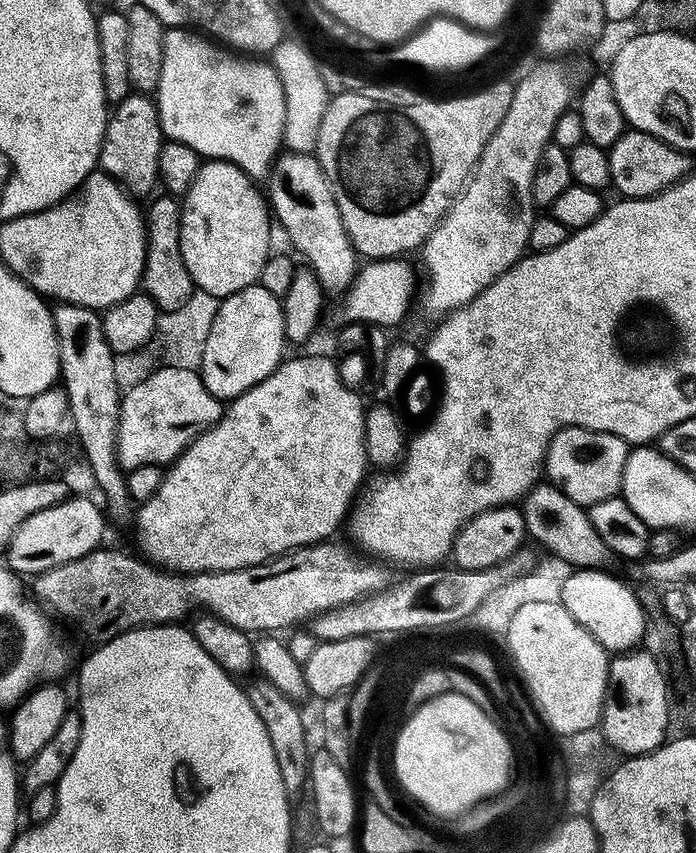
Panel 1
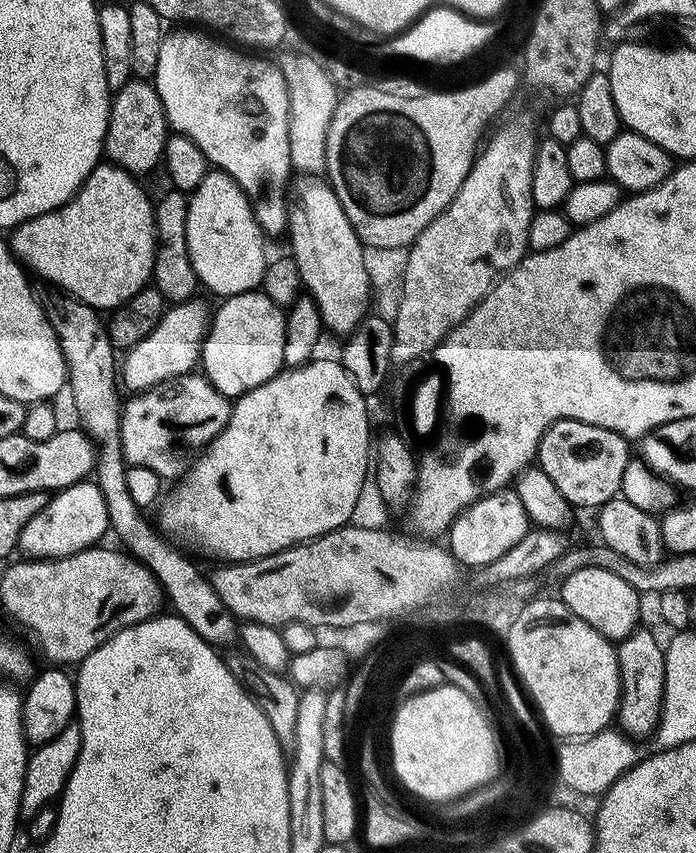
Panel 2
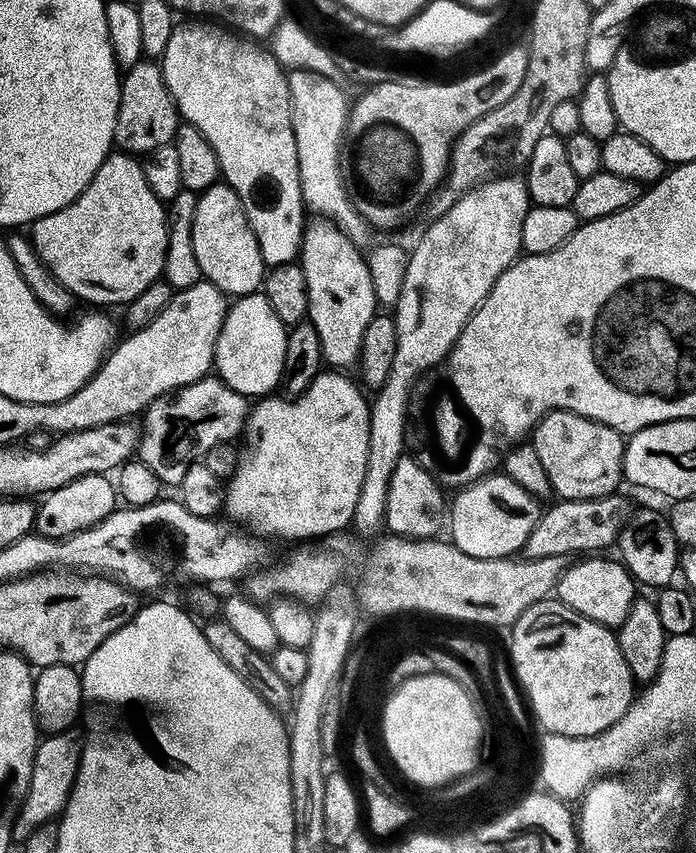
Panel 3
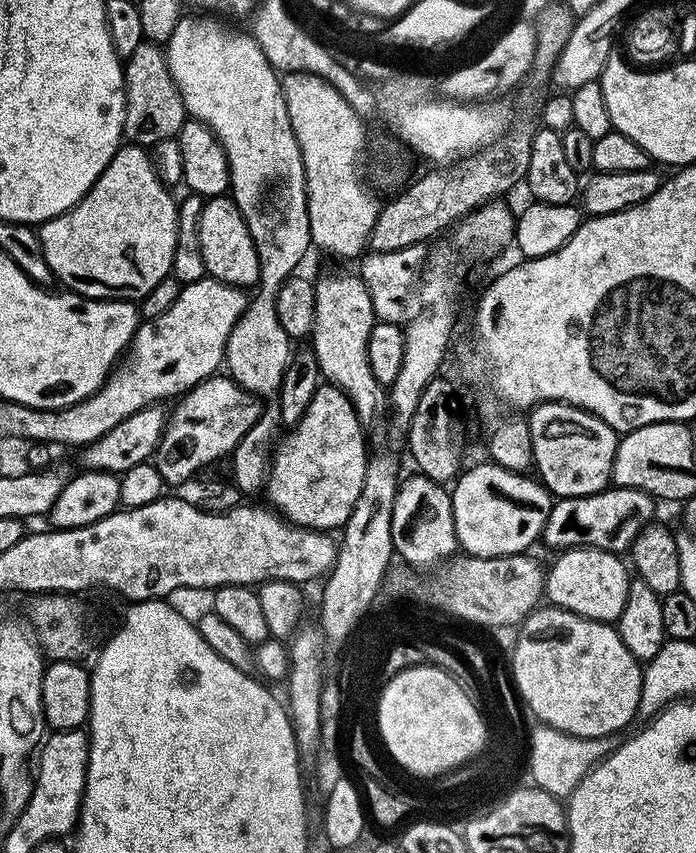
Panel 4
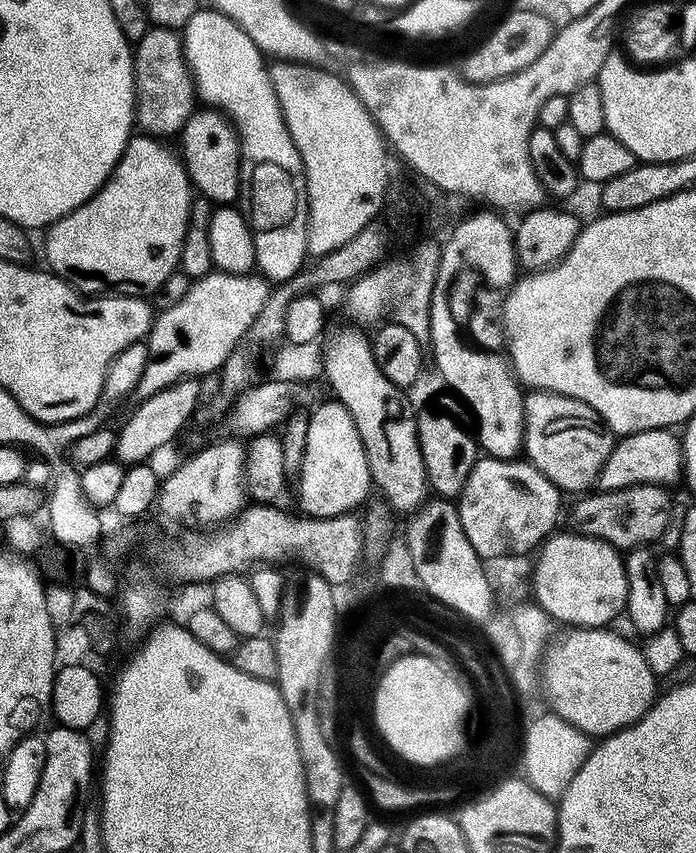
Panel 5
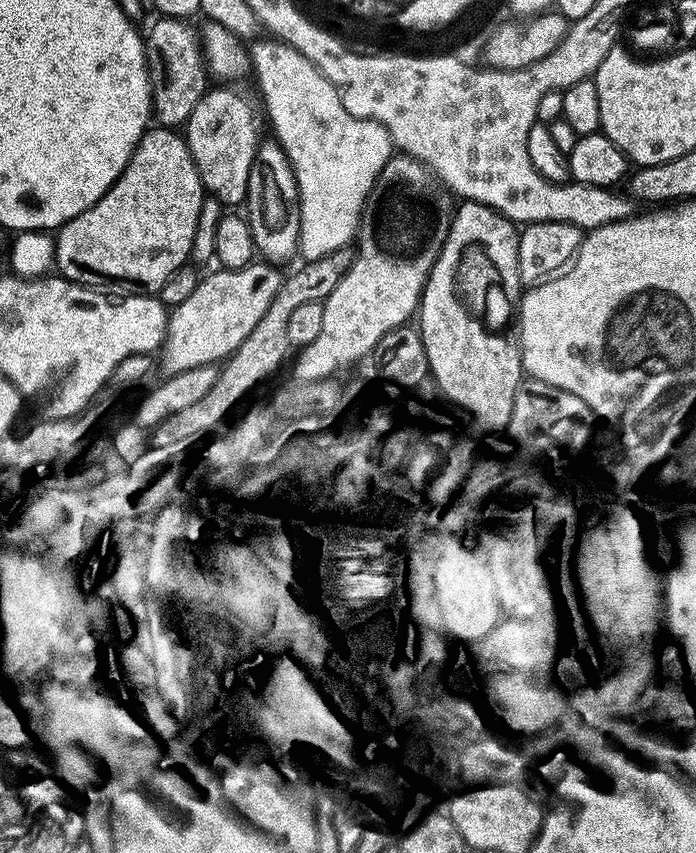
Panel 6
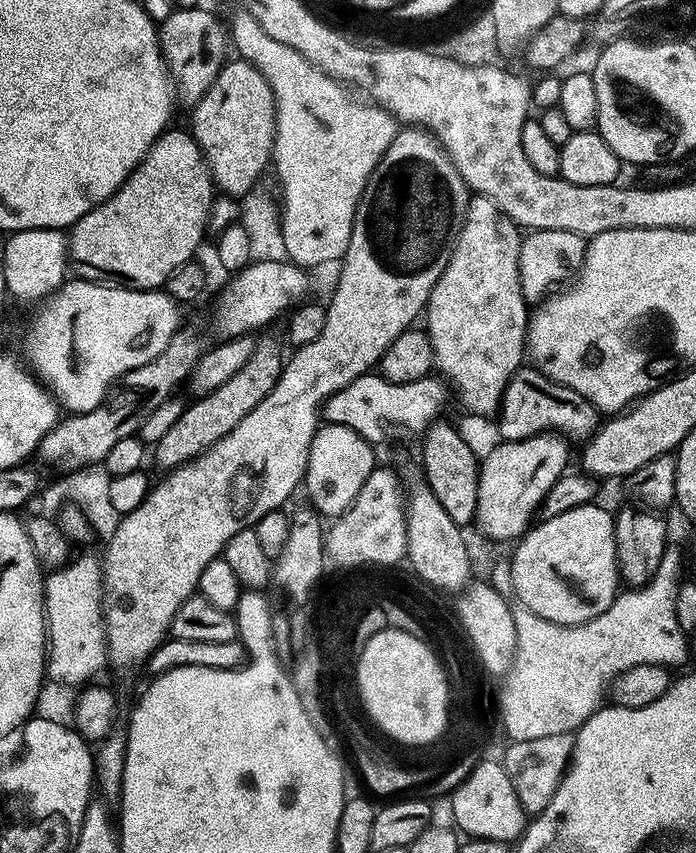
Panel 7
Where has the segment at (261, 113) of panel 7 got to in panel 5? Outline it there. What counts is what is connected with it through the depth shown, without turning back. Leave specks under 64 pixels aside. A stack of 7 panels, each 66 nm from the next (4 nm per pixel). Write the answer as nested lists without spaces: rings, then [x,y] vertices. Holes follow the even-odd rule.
[[[219,110],[193,111],[192,117],[184,124],[184,129],[178,134],[180,140],[179,155],[188,171],[188,181],[201,197],[216,206],[232,206],[237,203],[236,195],[242,184],[242,157],[240,154],[240,138],[232,121]]]

